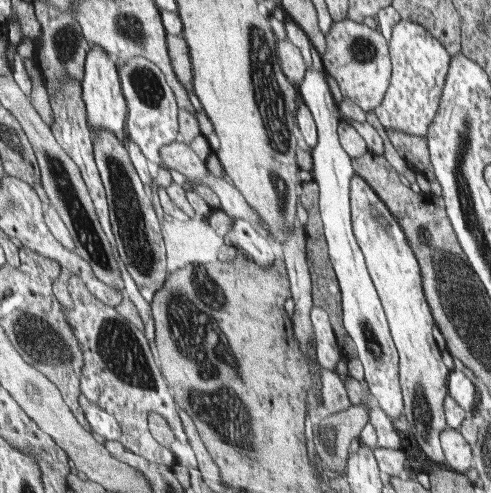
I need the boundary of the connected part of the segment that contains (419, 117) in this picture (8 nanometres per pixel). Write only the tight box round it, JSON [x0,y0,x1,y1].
[374,19,452,136]

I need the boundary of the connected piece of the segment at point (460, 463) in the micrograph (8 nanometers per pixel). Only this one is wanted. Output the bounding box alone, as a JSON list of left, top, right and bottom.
[441,429,472,473]

